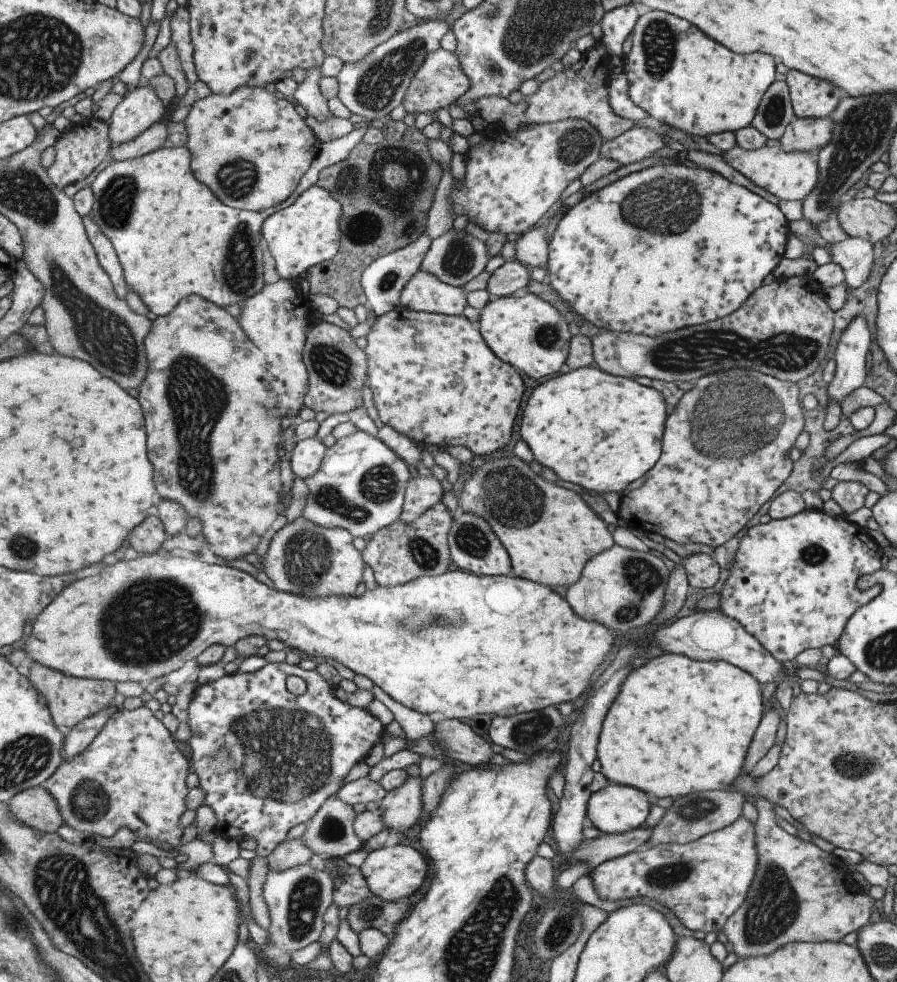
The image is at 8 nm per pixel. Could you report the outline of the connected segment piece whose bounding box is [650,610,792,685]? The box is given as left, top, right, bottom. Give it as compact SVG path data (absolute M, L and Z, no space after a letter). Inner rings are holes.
M715 610L700 611L675 620L673 624L662 626L657 632L653 632L650 640L653 640L655 646L661 648L663 652L681 654L697 661L721 660L737 666L737 668L753 674L761 685L767 684L767 682L779 683L786 677L789 679L792 674L789 667L775 661L749 632L745 632L745 628L737 620L728 618Z

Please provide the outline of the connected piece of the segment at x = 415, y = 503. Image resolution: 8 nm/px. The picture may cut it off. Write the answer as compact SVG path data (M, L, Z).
M410 476L404 491L401 513L397 520L403 524L415 522L425 510L440 503L443 489L440 481L433 476Z

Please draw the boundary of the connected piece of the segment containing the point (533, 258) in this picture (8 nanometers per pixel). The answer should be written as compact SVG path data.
M547 220L541 226L521 234L514 242L513 260L522 263L528 269L533 266L543 268L547 263L545 228L547 228Z

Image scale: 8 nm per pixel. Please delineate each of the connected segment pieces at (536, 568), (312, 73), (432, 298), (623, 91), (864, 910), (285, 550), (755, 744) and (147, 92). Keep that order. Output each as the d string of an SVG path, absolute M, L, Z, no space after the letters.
M513 453L500 458L483 458L465 481L459 494L458 508L463 513L483 518L489 524L507 551L515 577L545 584L549 588L567 587L577 582L589 558L613 546L612 534L579 494L544 480L531 469L527 462L523 462Z
M313 66L303 71L303 80L297 84L291 99L294 99L298 106L303 107L308 116L313 116L317 122L323 122L332 115L326 106L325 98L319 92L320 66Z
M418 270L409 278L399 294L402 308L443 314L443 316L460 316L466 307L467 292L437 280L437 278Z
M620 69L613 70L607 85L607 96L609 96L609 106L613 110L615 116L637 122L637 120L645 120L649 116L645 110L641 110L639 106L635 106L627 94L627 78L625 72Z
M751 794L751 796L754 799L753 806L757 810L757 821L753 828L755 850L757 850L755 878L751 880L751 888L743 904L727 918L721 930L727 937L727 942L731 943L737 958L739 960L749 956L767 958L771 952L793 942L837 942L868 922L871 910L879 908L879 905L852 879L848 866L831 852L825 852L811 843L800 841L796 836L789 836L777 825L771 802L767 802L759 794Z
M297 516L273 534L260 567L276 591L304 597L353 597L364 562L351 540L344 528L325 528Z
M766 706L757 730L749 742L749 750L743 760L743 773L749 774L755 762L760 760L763 754L773 746L779 722L777 711Z
M141 83L115 106L107 122L107 138L111 146L121 146L134 141L159 122L165 112L165 104L155 92Z

